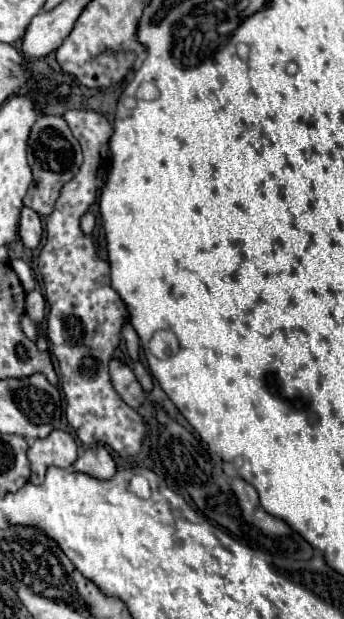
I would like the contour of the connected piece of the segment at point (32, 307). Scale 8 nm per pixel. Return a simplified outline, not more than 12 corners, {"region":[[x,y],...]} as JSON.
{"region":[[41,290],[25,296],[25,314],[37,326],[39,350],[47,350],[47,340],[41,332],[45,316],[45,298]]}

